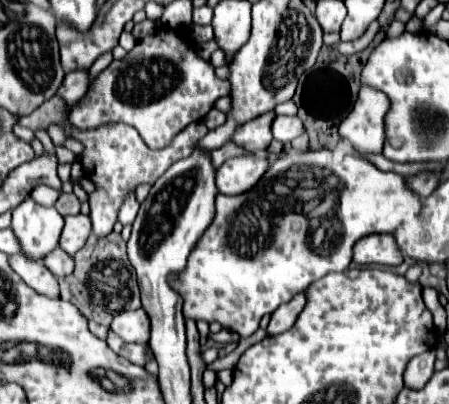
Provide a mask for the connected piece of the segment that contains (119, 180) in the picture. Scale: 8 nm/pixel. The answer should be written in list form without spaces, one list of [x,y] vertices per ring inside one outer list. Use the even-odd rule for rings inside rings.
[[[52,96],[50,100],[46,100],[46,104],[42,104],[42,108],[38,108],[30,116],[24,116],[18,120],[20,126],[30,128],[32,132],[42,130],[42,128],[48,130],[50,124],[58,124],[58,122],[62,122],[66,136],[72,136],[74,140],[78,140],[84,146],[84,150],[80,154],[80,164],[86,172],[84,176],[88,176],[96,184],[96,190],[88,197],[92,232],[96,236],[108,236],[112,232],[112,228],[118,220],[118,210],[130,190],[134,190],[140,184],[154,184],[174,162],[190,156],[194,152],[198,140],[204,138],[208,132],[208,128],[202,122],[194,122],[186,130],[182,130],[172,140],[172,144],[168,144],[166,148],[150,150],[150,148],[146,148],[146,144],[138,136],[138,132],[132,126],[126,126],[122,122],[120,124],[110,122],[110,124],[102,124],[102,126],[90,128],[90,130],[74,128],[68,120],[68,104],[60,96]]]

